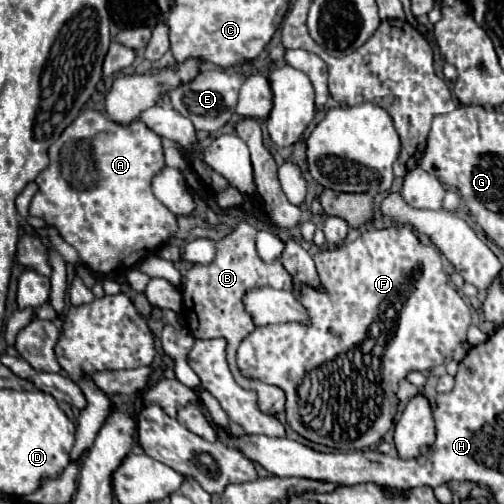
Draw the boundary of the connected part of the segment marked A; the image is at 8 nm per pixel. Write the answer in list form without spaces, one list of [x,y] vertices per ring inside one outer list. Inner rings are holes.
[[[82,111],[60,135],[58,147],[50,147],[50,165],[36,177],[40,189],[32,197],[28,213],[56,227],[60,237],[78,251],[82,265],[92,273],[108,275],[114,273],[114,269],[128,269],[142,259],[142,255],[158,251],[160,245],[178,231],[176,215],[170,213],[150,189],[160,169],[164,169],[162,143],[144,121],[134,121],[124,127],[100,111]]]

